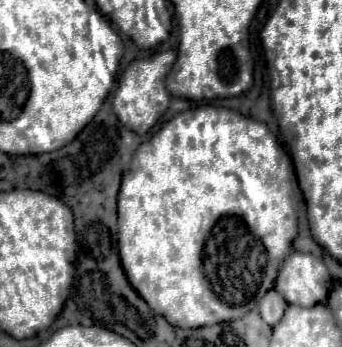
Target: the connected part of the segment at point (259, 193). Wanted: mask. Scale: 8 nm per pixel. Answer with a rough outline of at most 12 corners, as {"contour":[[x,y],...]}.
{"contour":[[219,106],[119,190],[121,266],[179,328],[241,318],[297,236],[295,172]]}

